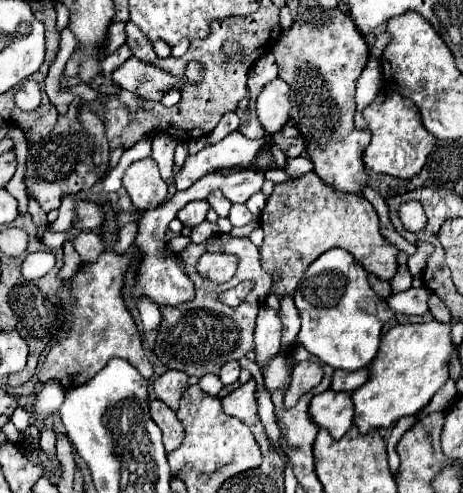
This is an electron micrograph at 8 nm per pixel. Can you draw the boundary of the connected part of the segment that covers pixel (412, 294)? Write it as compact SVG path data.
M409 287L407 291L395 293L387 299L395 313L405 315L425 315L429 311L429 291L425 287Z

